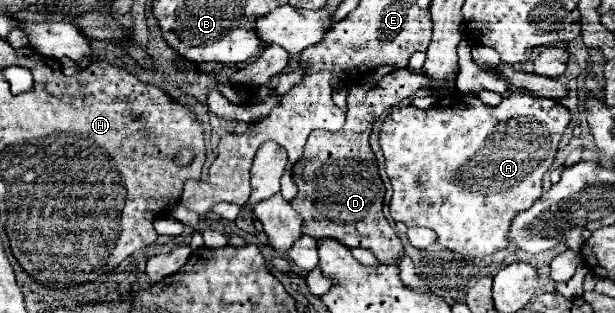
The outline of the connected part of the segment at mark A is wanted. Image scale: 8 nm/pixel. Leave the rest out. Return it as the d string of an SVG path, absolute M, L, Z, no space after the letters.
M457 90L447 92L445 96L437 98L437 102L427 110L419 110L415 106L395 108L385 118L385 122L379 130L379 144L381 144L381 150L385 154L385 168L387 168L387 176L391 180L391 186L393 186L393 196L389 202L391 218L395 222L403 222L405 226L427 226L427 228L435 230L437 242L443 248L459 252L463 256L485 256L485 254L493 254L493 252L505 248L509 244L509 228L511 228L513 218L519 212L529 210L535 204L535 200L541 196L543 174L547 172L547 168L555 160L557 144L559 144L565 128L567 128L567 108L565 106L561 106L559 102L549 100L549 98L533 98L531 94L521 94L521 92L513 92L509 98L503 98L503 102L499 106L493 106L493 108L485 106L475 94L463 94Z

